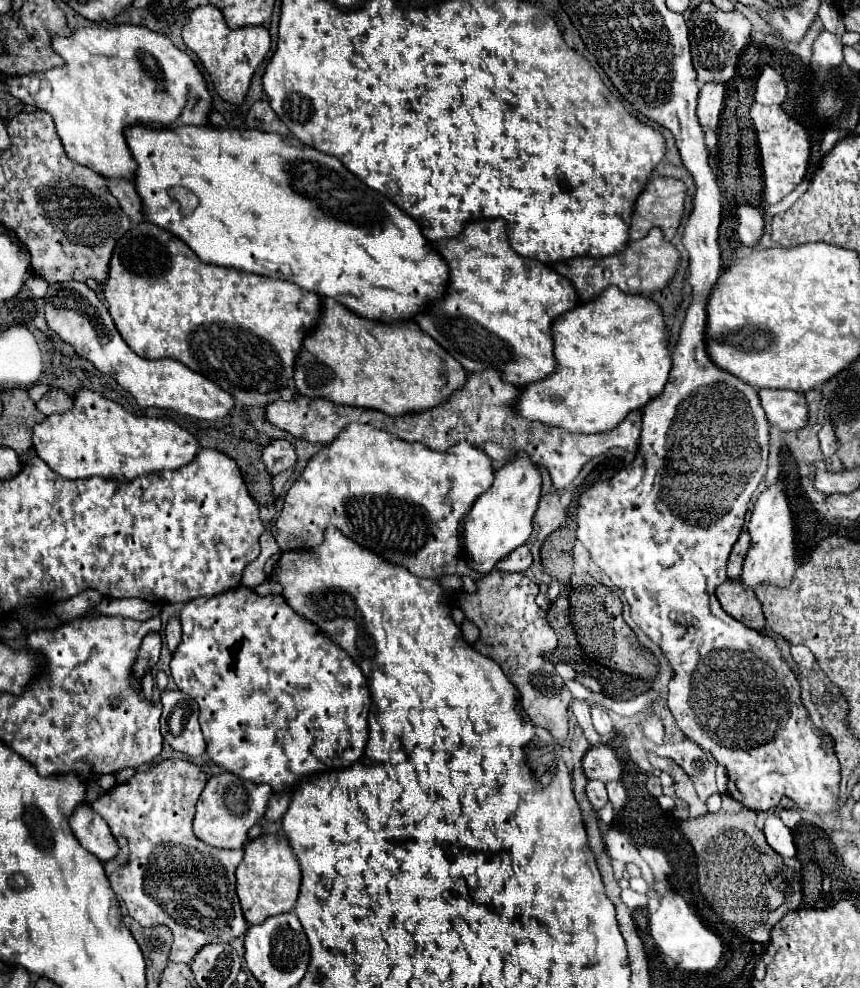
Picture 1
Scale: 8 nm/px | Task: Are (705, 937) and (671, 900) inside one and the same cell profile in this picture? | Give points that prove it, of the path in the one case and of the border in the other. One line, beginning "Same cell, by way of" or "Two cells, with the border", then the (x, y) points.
Same cell, by way of (682, 926)

